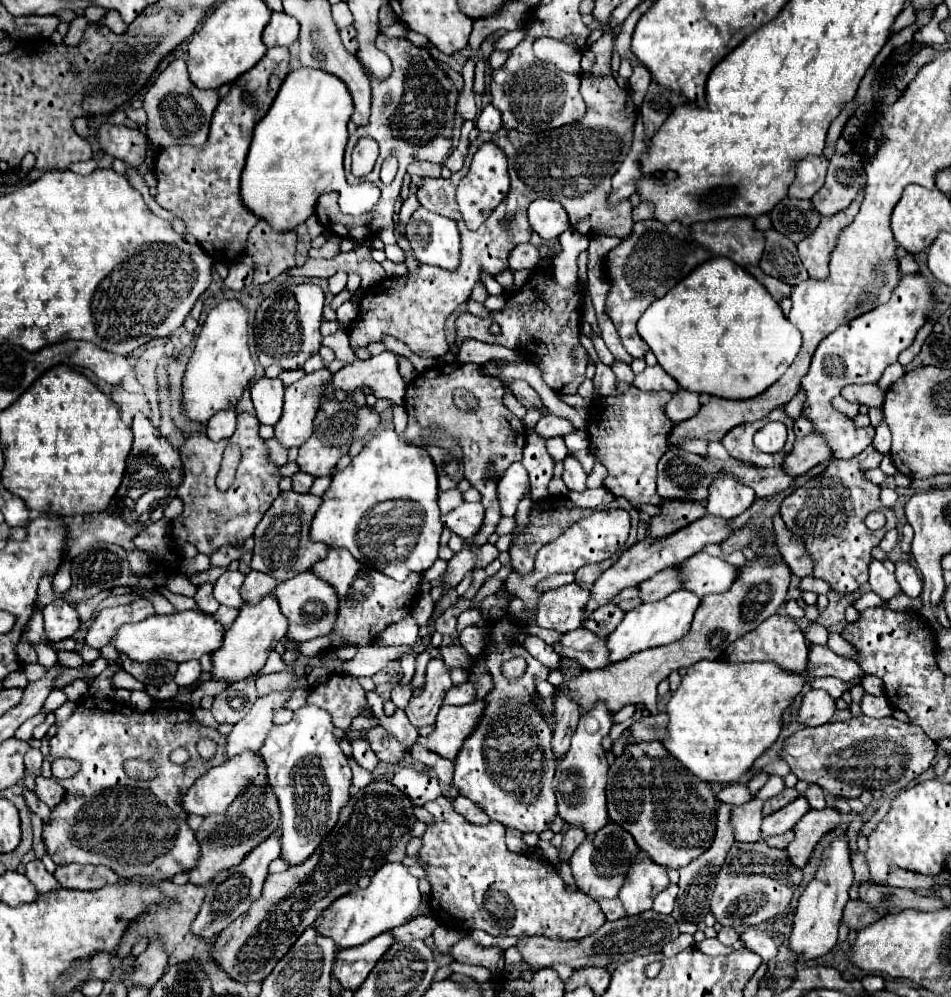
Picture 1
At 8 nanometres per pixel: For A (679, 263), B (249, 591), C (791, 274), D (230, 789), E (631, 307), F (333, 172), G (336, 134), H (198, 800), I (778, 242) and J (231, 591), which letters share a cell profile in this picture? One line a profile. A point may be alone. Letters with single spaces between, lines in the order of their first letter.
A E
B
C I
D H
F G
J

